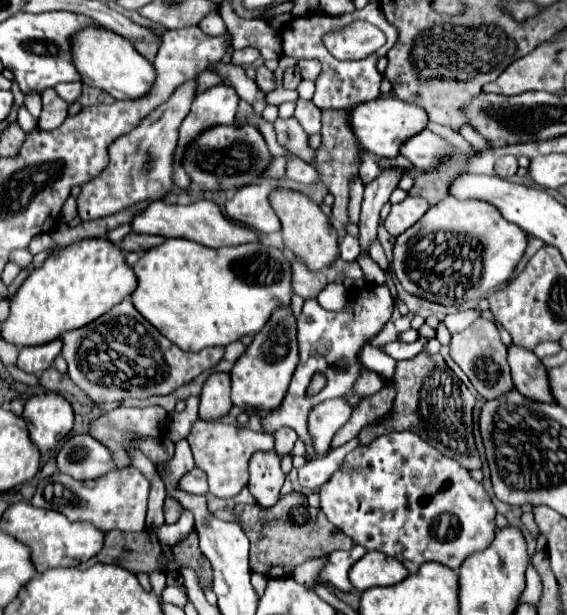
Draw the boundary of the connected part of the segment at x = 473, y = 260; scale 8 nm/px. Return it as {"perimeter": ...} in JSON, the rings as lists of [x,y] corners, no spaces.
{"perimeter":[[[448,195],[440,205],[430,207],[416,227],[410,227],[404,231],[404,235],[396,237],[392,269],[404,291],[446,307],[460,307],[462,303],[480,299],[492,287],[508,281],[516,263],[524,255],[524,247],[526,233],[520,231],[520,227],[508,223],[500,211],[496,211],[496,207],[480,201],[458,201]]]}

